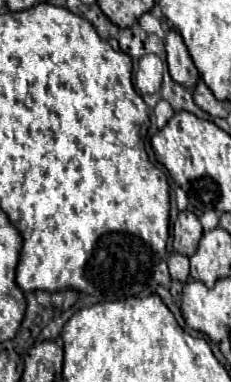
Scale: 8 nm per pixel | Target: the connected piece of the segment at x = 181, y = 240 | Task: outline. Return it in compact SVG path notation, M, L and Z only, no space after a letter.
M182 211L174 223L174 251L192 257L202 235L202 225L194 213Z

